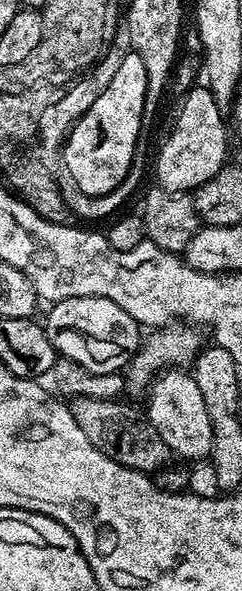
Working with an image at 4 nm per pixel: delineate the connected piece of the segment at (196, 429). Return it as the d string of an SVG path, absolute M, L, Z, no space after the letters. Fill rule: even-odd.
M165 369L152 380L147 392L148 411L146 407L146 418L151 423L153 429L166 441L173 456L181 455L184 459L204 459L207 460L212 453L212 442L214 433L210 425L210 413L206 413L206 401L202 401L202 393L198 385L192 380L191 374L184 369Z

